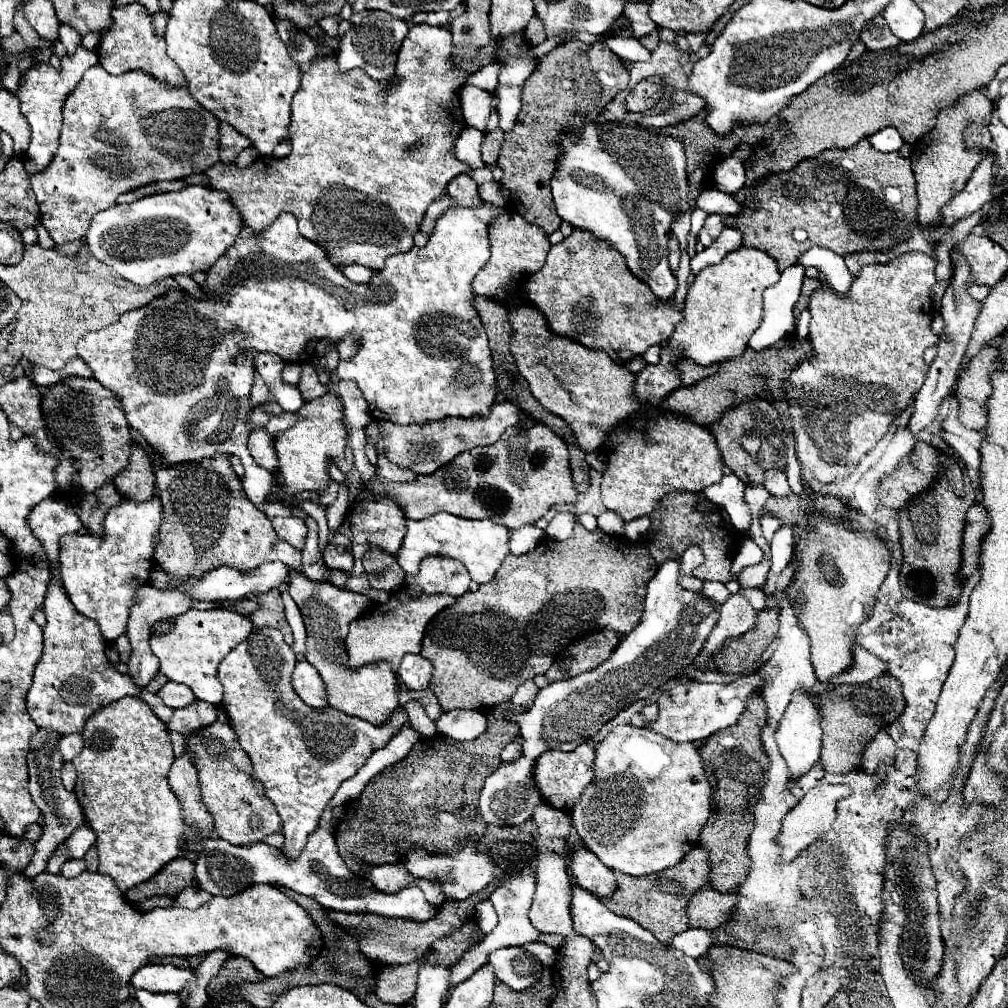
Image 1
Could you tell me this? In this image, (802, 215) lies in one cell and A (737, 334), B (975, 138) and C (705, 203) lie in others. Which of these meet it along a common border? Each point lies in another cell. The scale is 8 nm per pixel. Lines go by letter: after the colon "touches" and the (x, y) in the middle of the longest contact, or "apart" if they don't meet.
A: touches (766, 253)
B: touches (915, 189)
C: touches (738, 203)

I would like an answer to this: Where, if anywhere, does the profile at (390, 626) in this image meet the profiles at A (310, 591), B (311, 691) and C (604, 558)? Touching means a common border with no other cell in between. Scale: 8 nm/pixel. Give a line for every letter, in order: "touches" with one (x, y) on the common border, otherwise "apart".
A: touches (363, 665)
B: apart
C: touches (429, 621)

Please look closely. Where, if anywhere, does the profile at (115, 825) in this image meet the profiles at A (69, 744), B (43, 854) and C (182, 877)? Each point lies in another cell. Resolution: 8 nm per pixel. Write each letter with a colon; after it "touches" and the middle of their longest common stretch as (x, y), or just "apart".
A: touches (82, 747)
B: touches (80, 805)
C: touches (160, 869)

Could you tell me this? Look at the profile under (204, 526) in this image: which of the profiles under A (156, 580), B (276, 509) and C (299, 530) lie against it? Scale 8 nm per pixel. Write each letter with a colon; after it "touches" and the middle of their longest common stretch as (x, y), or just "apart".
A: touches (165, 571)
B: touches (265, 513)
C: touches (282, 537)

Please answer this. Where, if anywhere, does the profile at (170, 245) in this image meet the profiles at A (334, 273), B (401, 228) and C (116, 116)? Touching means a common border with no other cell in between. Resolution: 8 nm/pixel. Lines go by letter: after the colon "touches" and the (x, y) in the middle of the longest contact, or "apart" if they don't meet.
A: touches (227, 249)
B: touches (230, 201)
C: touches (94, 215)

